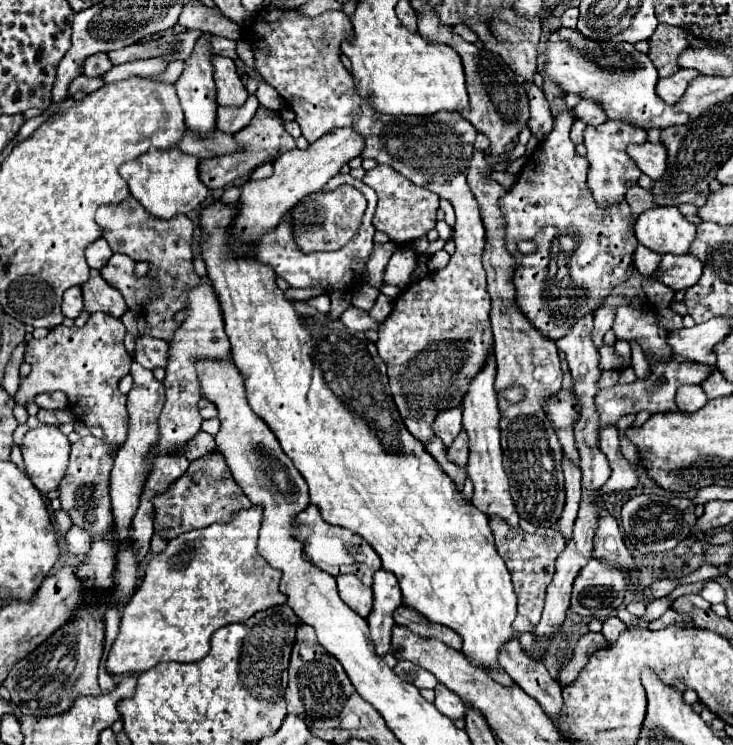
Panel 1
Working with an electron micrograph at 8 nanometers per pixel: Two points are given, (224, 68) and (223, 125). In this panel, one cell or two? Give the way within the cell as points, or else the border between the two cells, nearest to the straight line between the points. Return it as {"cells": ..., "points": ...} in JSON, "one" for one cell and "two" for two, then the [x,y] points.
{"cells":"two","points":[[218,106],[243,106],[247,102],[248,96],[250,95]]}

